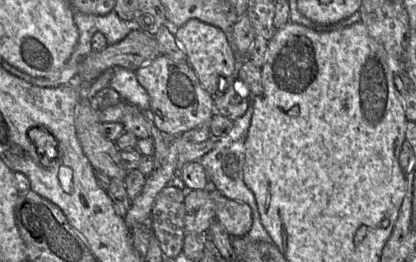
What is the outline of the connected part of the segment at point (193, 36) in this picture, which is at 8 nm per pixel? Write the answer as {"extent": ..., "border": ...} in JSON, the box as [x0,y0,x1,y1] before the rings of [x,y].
{"extent":[174,19,236,98],"border":[[[190,19],[178,28],[174,28],[174,37],[187,56],[187,63],[196,74],[202,88],[213,98],[216,95],[219,78],[236,79],[236,62],[225,34],[218,27],[196,19]]]}

